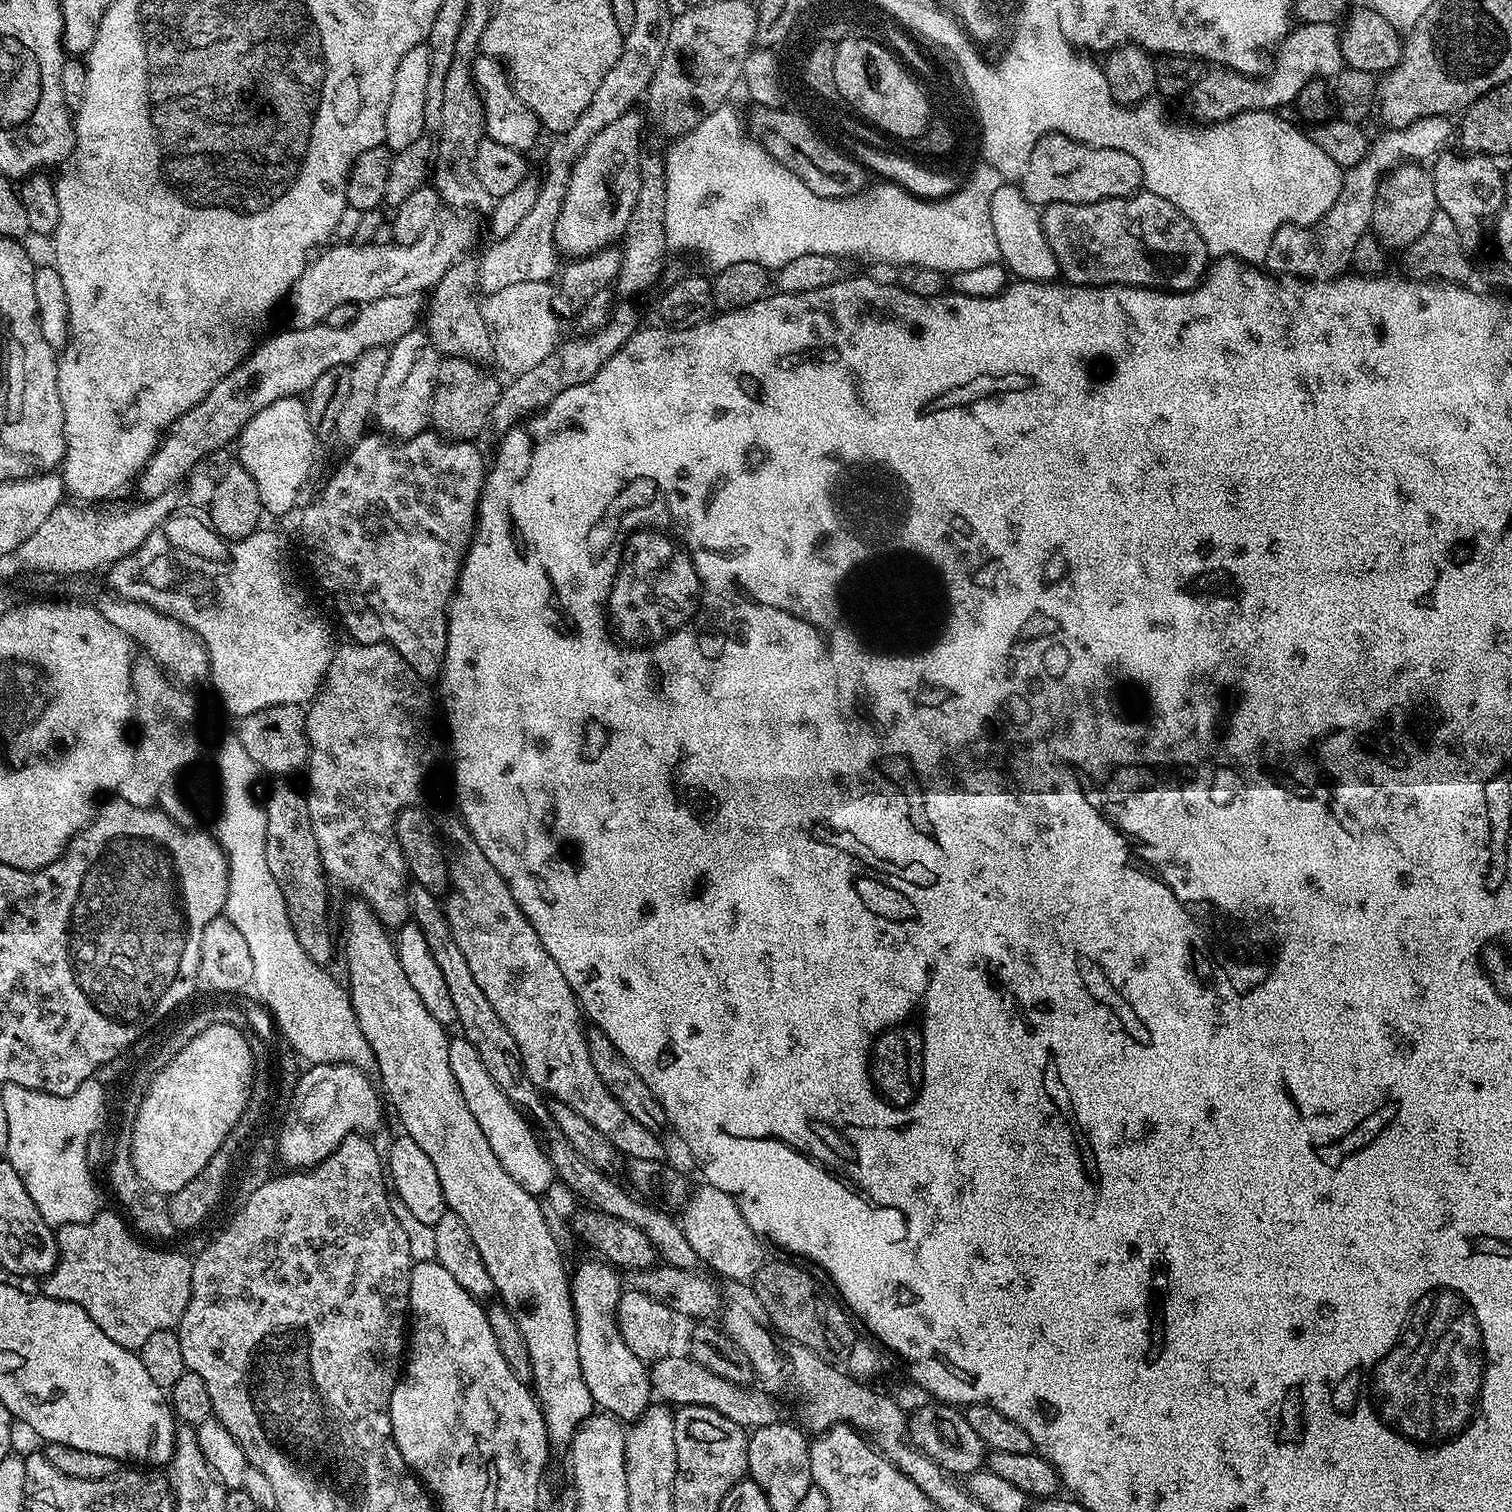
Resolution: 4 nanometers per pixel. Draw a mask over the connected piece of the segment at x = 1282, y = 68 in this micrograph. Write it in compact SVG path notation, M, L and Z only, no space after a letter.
M1300 24L1293 27L1275 49L1275 56L1276 61L1273 64L1271 61L1263 78L1246 76L1223 66L1209 67L1209 72L1201 74L1186 93L1191 119L1216 124L1243 112L1280 110L1283 104L1291 105L1295 101L1302 86L1317 78L1335 78L1346 67L1340 45L1340 28L1336 24Z

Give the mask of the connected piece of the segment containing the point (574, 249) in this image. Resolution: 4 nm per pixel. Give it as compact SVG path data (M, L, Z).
M633 110L622 114L622 118L616 119L615 122L610 122L610 126L606 126L606 130L602 130L598 134L594 134L594 138L590 142L590 146L586 146L584 153L578 158L578 162L572 168L572 173L568 179L568 189L566 190L566 198L562 202L562 210L558 214L558 222L556 223L556 229L554 230L554 238L556 239L557 249L561 253L564 252L568 258L577 258L581 256L588 256L592 252L598 251L600 248L607 248L613 245L616 241L619 241L623 237L626 230L626 222L630 219L630 212L634 208L635 202L637 202L638 188L639 188L639 154L642 137L645 135L644 124L646 120L643 115L639 116L639 111Z

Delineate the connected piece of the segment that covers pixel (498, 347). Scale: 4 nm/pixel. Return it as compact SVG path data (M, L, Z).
M549 281L542 282L518 282L515 286L506 286L506 290L494 292L483 297L480 309L484 315L486 326L490 330L492 339L492 354L495 363L500 363L500 368L507 374L517 376L526 370L538 366L546 354L550 354L562 339L560 333L560 316L556 313L558 292Z

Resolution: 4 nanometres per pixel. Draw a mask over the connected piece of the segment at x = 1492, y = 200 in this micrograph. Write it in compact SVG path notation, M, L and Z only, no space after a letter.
M1445 150L1435 157L1431 165L1432 181L1436 206L1439 211L1450 214L1454 227L1458 229L1458 238L1462 238L1462 246L1473 250L1496 227L1496 216L1504 204L1505 173L1500 173L1497 161L1483 154L1461 154L1459 151Z

